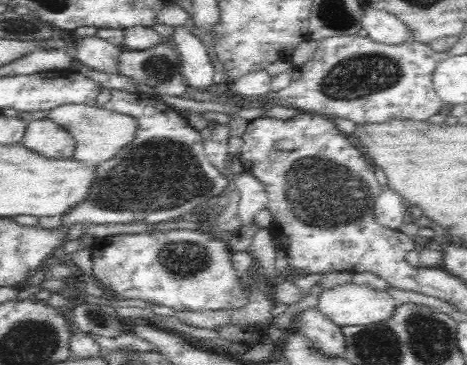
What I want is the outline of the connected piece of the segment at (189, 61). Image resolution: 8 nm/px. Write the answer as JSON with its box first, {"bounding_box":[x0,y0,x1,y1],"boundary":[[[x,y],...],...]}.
{"bounding_box":[171,27,215,90],"boundary":[[[177,27],[171,44],[179,53],[180,70],[185,84],[199,90],[211,86],[215,68],[203,41],[184,27]]]}

